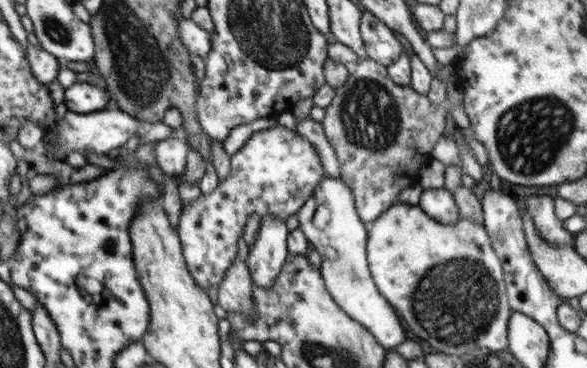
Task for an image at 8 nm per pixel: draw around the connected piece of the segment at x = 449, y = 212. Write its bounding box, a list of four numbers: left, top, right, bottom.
[418,188,460,224]

